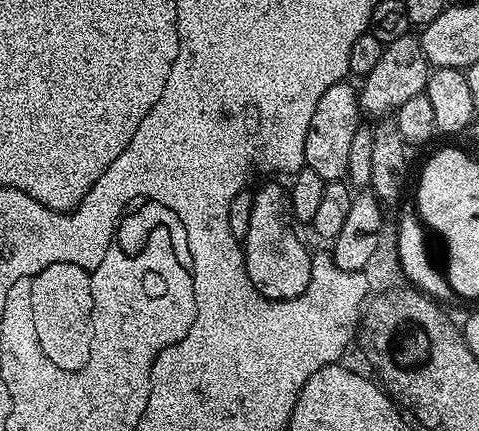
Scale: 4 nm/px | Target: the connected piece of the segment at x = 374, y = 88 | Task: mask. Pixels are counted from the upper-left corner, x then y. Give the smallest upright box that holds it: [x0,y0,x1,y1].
[358,32,432,119]

